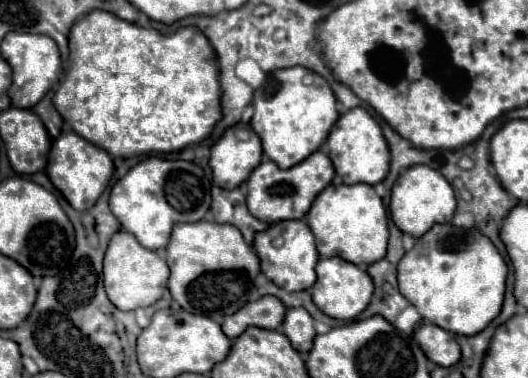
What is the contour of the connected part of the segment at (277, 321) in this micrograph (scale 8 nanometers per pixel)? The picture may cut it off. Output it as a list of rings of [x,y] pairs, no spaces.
[[[263,296],[257,302],[245,304],[233,316],[227,316],[225,322],[223,322],[223,332],[229,338],[237,338],[249,326],[275,330],[283,324],[283,318],[285,318],[283,302],[275,296]]]

